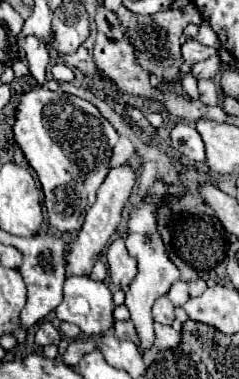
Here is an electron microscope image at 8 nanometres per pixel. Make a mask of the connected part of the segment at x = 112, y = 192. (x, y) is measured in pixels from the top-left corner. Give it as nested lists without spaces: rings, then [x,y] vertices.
[[[113,165],[109,169],[107,179],[101,183],[99,191],[97,191],[97,199],[91,205],[91,209],[87,211],[85,223],[75,239],[75,243],[71,245],[69,253],[67,253],[67,277],[71,275],[89,275],[93,263],[97,261],[97,257],[101,255],[101,251],[107,247],[111,235],[115,233],[119,221],[121,221],[121,213],[123,207],[131,195],[131,189],[135,185],[135,171],[129,165]]]

